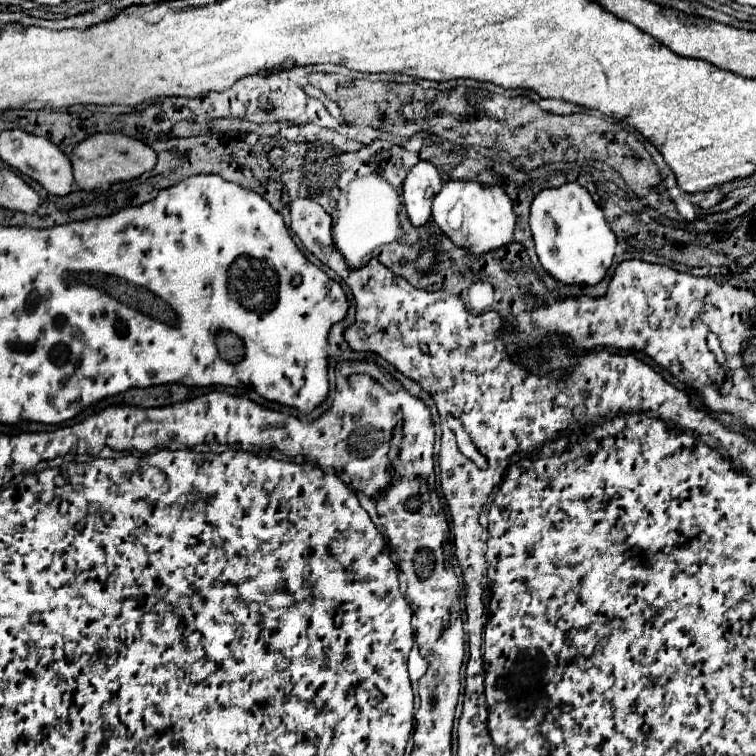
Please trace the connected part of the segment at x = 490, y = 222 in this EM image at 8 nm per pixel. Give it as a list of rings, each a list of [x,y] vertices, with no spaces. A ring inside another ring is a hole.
[[[449,179],[433,197],[433,221],[455,245],[483,255],[511,243],[515,213],[509,195],[501,187],[483,185],[473,179]]]

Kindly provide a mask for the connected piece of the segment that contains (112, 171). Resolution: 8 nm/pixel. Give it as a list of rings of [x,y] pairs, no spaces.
[[[95,133],[73,147],[69,161],[73,167],[73,177],[77,187],[85,191],[93,191],[93,189],[107,189],[111,183],[137,179],[139,175],[155,167],[157,155],[143,141],[123,137],[121,133]]]

